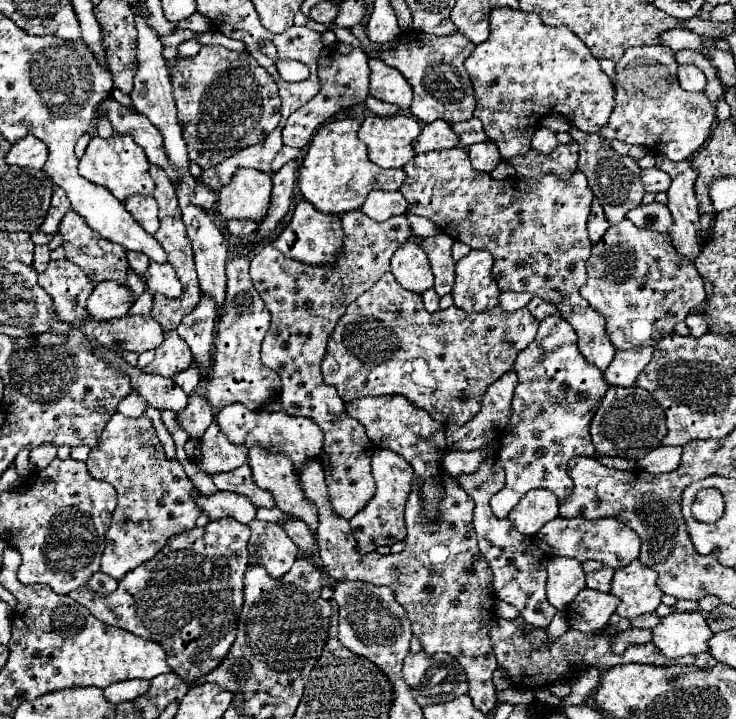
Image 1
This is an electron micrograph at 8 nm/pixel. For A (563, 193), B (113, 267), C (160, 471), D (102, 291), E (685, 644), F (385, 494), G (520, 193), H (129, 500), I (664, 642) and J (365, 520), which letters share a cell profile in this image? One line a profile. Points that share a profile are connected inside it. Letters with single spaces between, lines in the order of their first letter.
A G
B
C H
D
E I
F J

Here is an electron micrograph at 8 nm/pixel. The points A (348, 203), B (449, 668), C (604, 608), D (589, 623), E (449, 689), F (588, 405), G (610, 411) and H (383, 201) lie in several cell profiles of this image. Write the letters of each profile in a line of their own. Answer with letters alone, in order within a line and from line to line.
A
B E
C D
F
G
H

